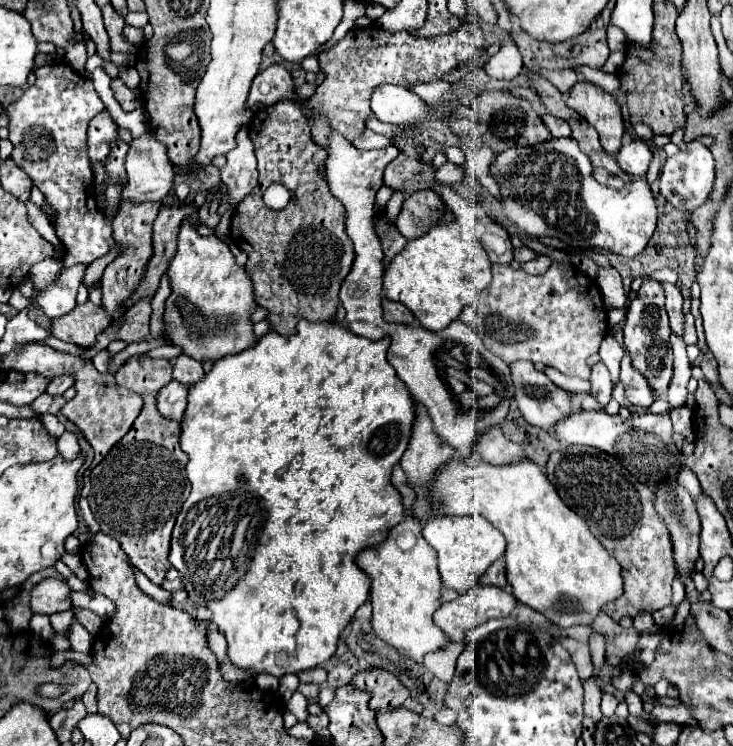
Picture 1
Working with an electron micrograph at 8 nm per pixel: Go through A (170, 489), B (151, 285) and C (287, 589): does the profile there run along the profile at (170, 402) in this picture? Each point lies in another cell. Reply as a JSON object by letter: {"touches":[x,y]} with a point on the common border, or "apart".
{"A":{"touches":[158,407]},"B":"apart","C":{"touches":[187,404]}}

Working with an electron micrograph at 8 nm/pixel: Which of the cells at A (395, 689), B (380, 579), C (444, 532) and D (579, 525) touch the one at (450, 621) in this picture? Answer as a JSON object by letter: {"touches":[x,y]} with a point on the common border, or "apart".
{"A":"apart","B":{"touches":[439,625]},"C":{"touches":[469,589]},"D":{"touches":[514,596]}}

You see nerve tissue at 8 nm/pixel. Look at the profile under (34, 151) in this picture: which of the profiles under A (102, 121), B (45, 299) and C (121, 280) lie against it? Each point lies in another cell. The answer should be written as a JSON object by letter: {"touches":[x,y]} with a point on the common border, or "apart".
{"A":{"touches":[87,132]},"B":{"touches":[75,264]},"C":{"touches":[112,231]}}

